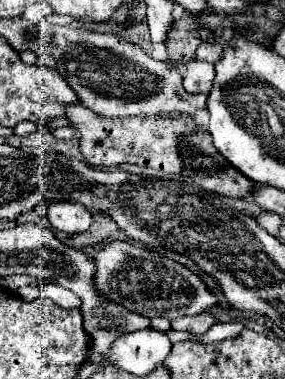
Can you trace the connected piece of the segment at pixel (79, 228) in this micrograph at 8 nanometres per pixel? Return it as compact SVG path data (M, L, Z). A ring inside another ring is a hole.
M51 202L47 218L53 228L63 232L85 232L91 226L91 212L77 202Z

